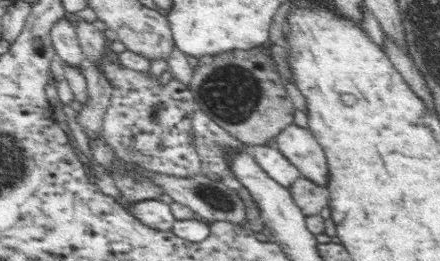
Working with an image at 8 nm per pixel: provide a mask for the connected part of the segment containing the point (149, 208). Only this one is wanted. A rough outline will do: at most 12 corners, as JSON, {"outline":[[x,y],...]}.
{"outline":[[160,199],[128,203],[146,226],[170,231],[176,218]]}

